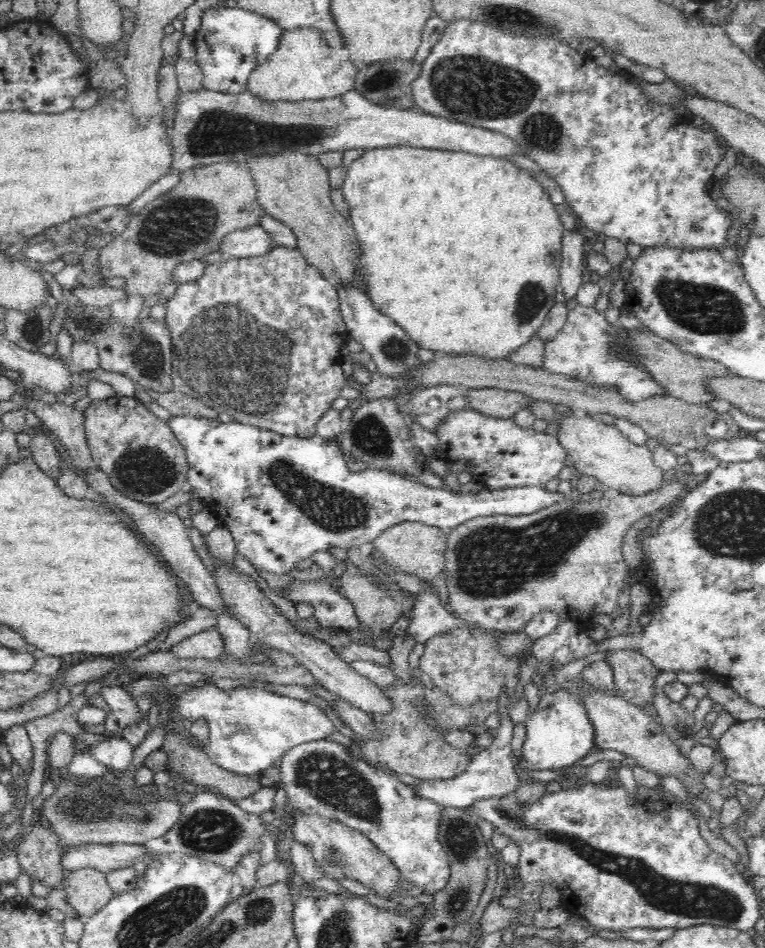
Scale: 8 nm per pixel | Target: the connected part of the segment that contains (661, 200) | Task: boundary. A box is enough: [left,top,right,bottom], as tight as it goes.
[413,17,736,251]

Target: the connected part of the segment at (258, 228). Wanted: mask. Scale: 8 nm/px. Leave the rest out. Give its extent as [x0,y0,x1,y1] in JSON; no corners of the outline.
[220,224,279,257]

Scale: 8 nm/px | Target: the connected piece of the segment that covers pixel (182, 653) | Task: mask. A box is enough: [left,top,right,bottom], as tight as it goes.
[170,627,224,660]

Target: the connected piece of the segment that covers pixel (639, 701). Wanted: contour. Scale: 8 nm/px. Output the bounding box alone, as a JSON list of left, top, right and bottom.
[609,650,660,706]

